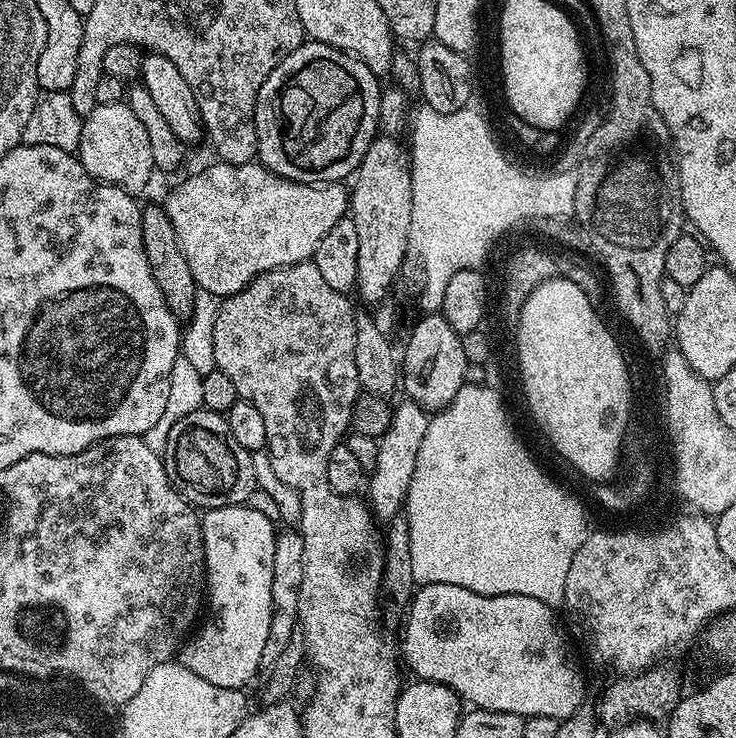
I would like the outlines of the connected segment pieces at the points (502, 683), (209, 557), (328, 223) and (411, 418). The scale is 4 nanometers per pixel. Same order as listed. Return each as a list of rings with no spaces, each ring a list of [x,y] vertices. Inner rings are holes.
[[[426,584],[423,585],[412,597],[407,605],[408,621],[404,624],[404,652],[402,648],[402,660],[413,673],[413,677],[429,680],[442,686],[450,686],[461,701],[477,708],[494,710],[495,712],[505,712],[506,714],[518,714],[525,718],[546,714],[546,718],[555,720],[565,720],[570,718],[579,708],[585,707],[584,700],[584,680],[580,677],[580,672],[576,669],[576,664],[572,661],[572,652],[568,649],[568,640],[560,633],[560,628],[556,625],[556,616],[553,609],[546,602],[538,602],[538,598],[526,598],[522,594],[502,594],[501,596],[483,596],[469,588],[462,586],[450,586],[449,584]]]
[[[243,504],[210,508],[200,516],[206,615],[204,625],[202,620],[191,639],[181,647],[178,660],[214,686],[244,690],[256,671],[261,671],[262,650],[270,634],[272,617],[276,527],[266,514],[258,514],[258,510]]]
[[[259,162],[250,164],[215,163],[216,164],[210,165],[209,168],[202,169],[201,172],[194,173],[193,176],[186,177],[185,180],[169,194],[168,201],[164,200],[162,205],[166,214],[169,215],[170,222],[173,223],[174,230],[177,231],[177,238],[181,246],[182,254],[185,255],[186,263],[190,266],[196,287],[202,290],[208,290],[219,298],[238,294],[253,278],[266,274],[270,270],[311,261],[318,250],[318,242],[322,242],[322,238],[326,238],[326,233],[334,226],[334,222],[343,220],[349,215],[350,188],[347,183],[326,182],[325,184],[303,184],[302,182],[294,182],[293,180],[287,180],[281,176],[274,175],[270,169],[264,167],[264,165]]]
[[[405,399],[404,404],[396,404],[392,412],[389,429],[378,441],[377,468],[366,480],[367,503],[377,521],[392,520],[405,507],[410,490],[410,482],[414,478],[414,466],[418,466],[418,449],[422,447],[422,438],[426,438],[429,413],[419,408],[413,400]]]

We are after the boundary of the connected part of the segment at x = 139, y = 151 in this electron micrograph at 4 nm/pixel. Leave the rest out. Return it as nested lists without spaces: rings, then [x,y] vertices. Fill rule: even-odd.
[[[127,102],[97,104],[88,116],[83,117],[78,159],[86,174],[95,180],[101,180],[103,184],[115,184],[124,192],[133,194],[139,194],[157,171],[154,154],[150,154],[150,138]]]

